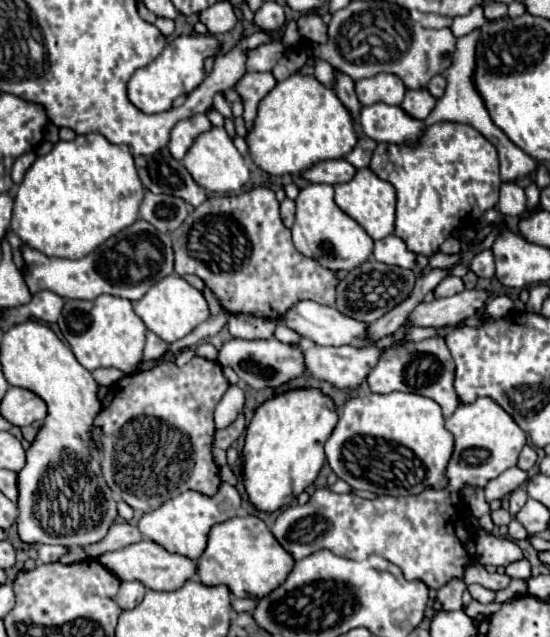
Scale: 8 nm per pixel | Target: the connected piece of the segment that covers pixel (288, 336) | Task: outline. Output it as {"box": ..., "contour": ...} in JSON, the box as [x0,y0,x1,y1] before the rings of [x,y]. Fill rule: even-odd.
{"box":[274,324,302,344],"contour":[[[278,324],[278,326],[276,326],[274,338],[278,338],[280,342],[288,342],[288,344],[294,344],[294,342],[300,342],[300,340],[302,340],[302,338],[300,338],[300,336],[298,336],[294,330],[286,328],[284,324]]]}

